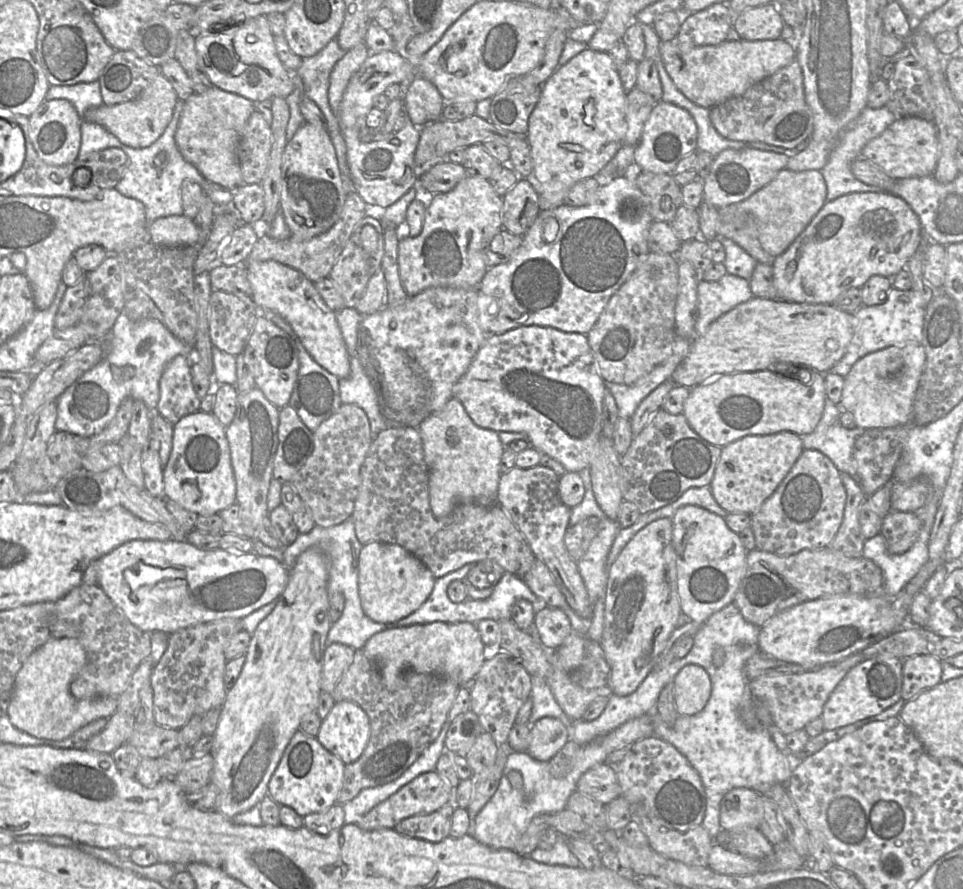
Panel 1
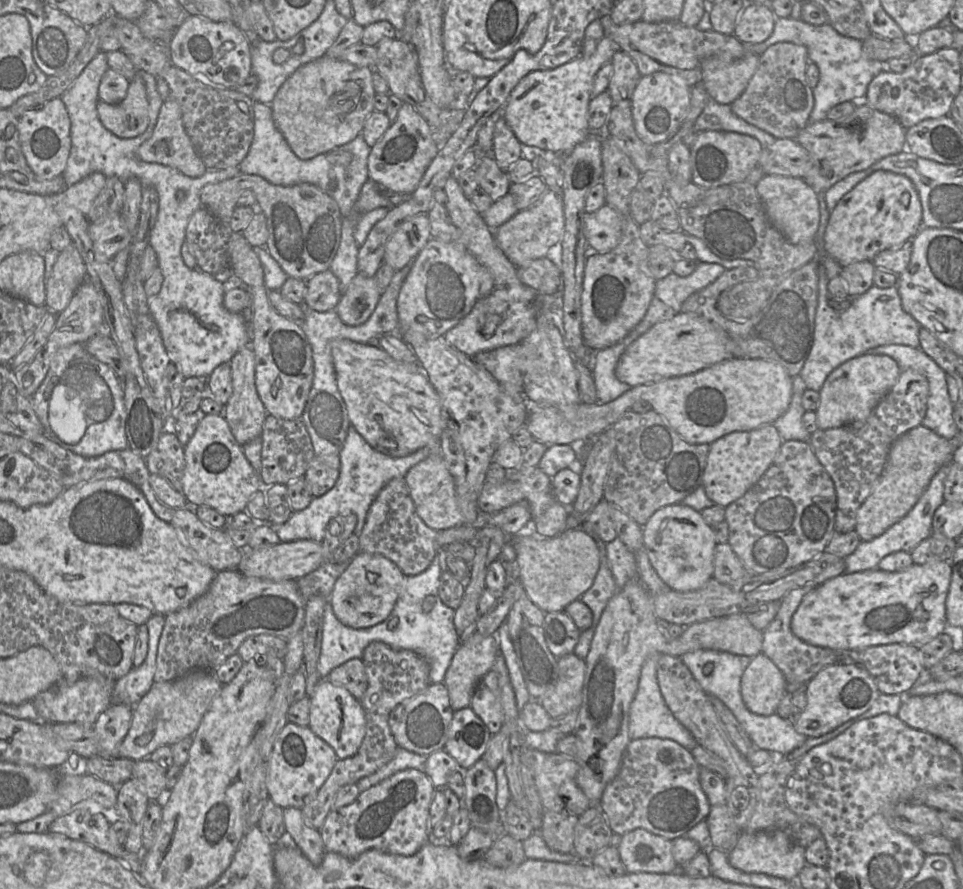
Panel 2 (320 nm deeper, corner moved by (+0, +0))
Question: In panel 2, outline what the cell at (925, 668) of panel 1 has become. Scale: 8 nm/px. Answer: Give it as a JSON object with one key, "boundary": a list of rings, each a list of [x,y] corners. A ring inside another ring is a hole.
{"boundary":[[[890,643],[842,652],[848,653],[849,658],[855,664],[862,666],[868,671],[880,694],[900,694],[907,692],[914,685],[924,669],[918,647],[904,643]]]}

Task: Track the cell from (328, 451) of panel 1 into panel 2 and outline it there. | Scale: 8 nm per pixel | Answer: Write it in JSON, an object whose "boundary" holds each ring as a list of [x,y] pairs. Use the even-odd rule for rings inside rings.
{"boundary":[[[338,454],[315,456],[310,462],[303,478],[310,494],[320,497],[336,483],[340,473]]]}

